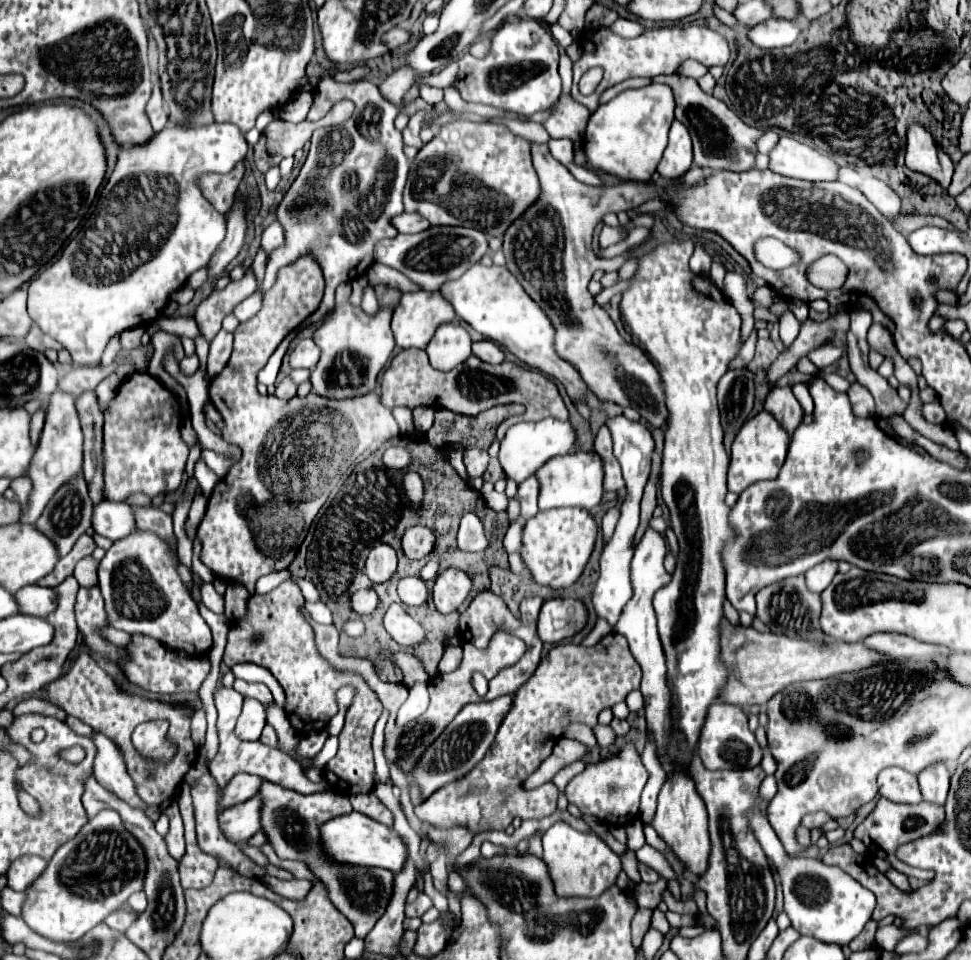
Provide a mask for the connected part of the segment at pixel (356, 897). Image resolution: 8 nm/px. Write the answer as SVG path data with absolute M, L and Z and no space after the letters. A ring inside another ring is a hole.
M264 782L260 794L264 798L262 830L266 832L278 858L304 862L312 870L316 880L326 888L330 902L352 922L356 936L364 938L374 928L376 920L384 914L394 894L394 872L384 868L340 864L326 854L322 836L320 836L320 826L326 824L328 818L352 812L352 804L348 796L336 790L326 790L316 794L298 794L294 790L282 788L272 782Z

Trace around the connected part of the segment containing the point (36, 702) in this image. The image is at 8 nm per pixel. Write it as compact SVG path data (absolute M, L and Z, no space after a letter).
M28 698L28 700L22 700L14 706L14 716L18 714L46 714L46 716L54 716L58 720L64 720L66 718L66 712L60 710L58 706L54 706L52 702L44 702L40 698Z

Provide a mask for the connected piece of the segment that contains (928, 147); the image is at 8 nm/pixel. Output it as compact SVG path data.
M914 118L908 122L906 132L906 166L916 172L928 174L944 188L950 186L954 174L950 156L938 148L932 134Z

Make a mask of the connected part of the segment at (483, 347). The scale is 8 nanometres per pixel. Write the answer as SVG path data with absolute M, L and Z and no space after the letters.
M480 340L480 342L474 342L472 350L474 350L474 354L476 354L480 360L490 362L490 364L500 364L500 362L504 360L502 348L500 348L496 342L492 342L492 340Z

